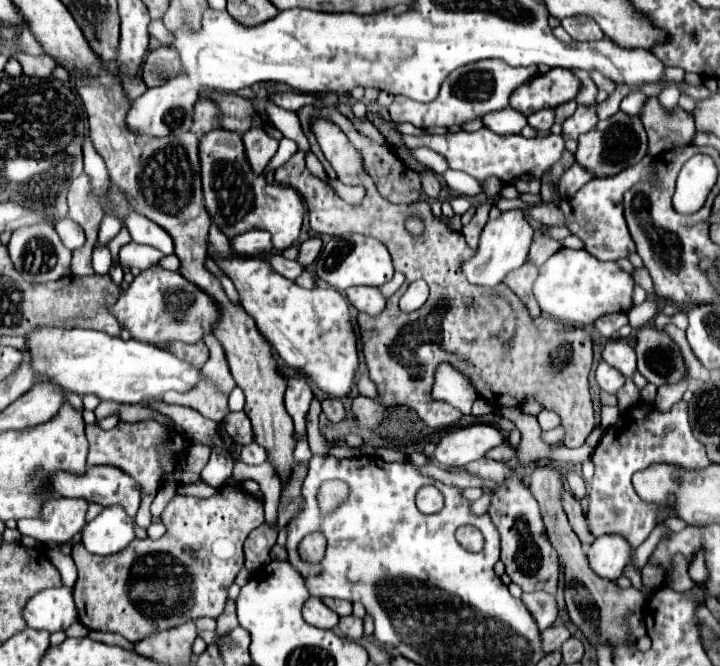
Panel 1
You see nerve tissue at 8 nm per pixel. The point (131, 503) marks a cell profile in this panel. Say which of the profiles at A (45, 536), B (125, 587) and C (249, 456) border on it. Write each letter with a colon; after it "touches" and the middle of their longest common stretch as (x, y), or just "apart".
A: touches (69, 497)
B: apart
C: apart

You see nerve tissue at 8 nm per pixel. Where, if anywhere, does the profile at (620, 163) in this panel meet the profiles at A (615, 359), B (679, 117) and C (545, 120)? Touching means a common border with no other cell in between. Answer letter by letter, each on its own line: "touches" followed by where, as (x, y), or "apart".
A: apart
B: touches (645, 131)
C: apart

